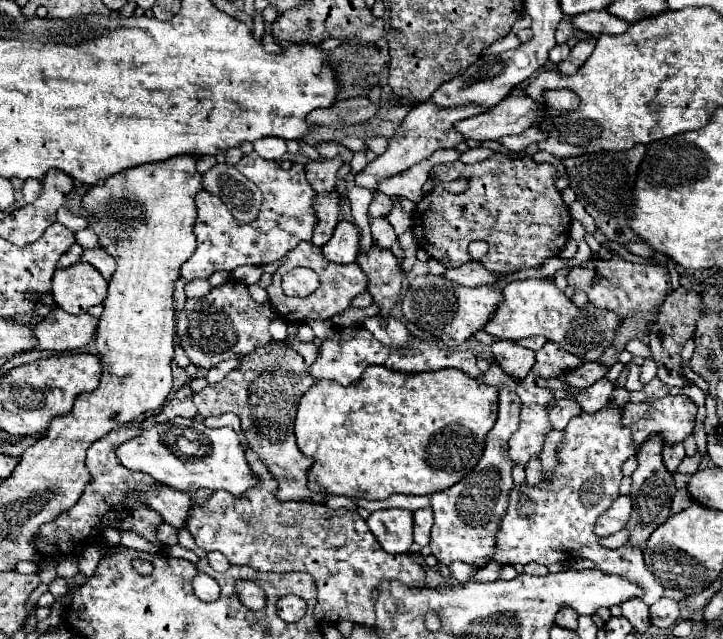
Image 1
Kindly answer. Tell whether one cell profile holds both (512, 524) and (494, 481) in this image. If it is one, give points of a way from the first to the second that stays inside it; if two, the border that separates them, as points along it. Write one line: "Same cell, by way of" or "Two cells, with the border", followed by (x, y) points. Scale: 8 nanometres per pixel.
Two cells, with the border (493, 561), (496, 553), (496, 536), (501, 530), (501, 519), (504, 518), (507, 512), (509, 495), (515, 485)

